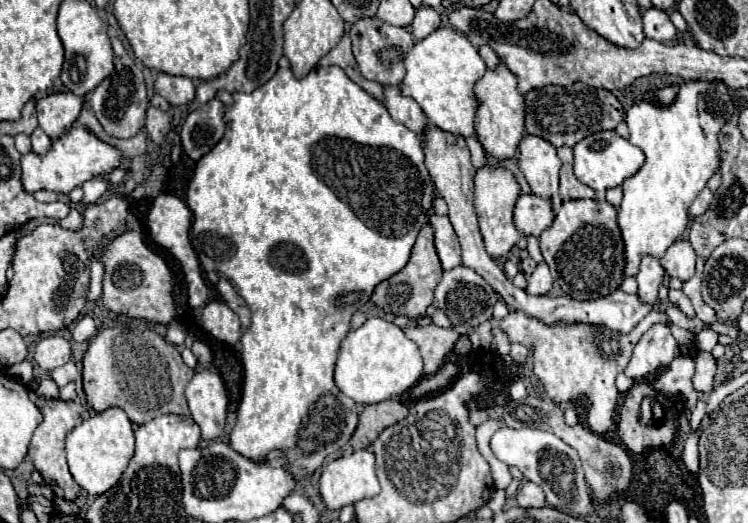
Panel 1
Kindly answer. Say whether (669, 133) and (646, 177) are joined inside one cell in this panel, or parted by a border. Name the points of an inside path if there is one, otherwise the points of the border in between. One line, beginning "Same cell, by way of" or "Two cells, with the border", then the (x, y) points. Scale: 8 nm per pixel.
Same cell, by way of (658, 170)

